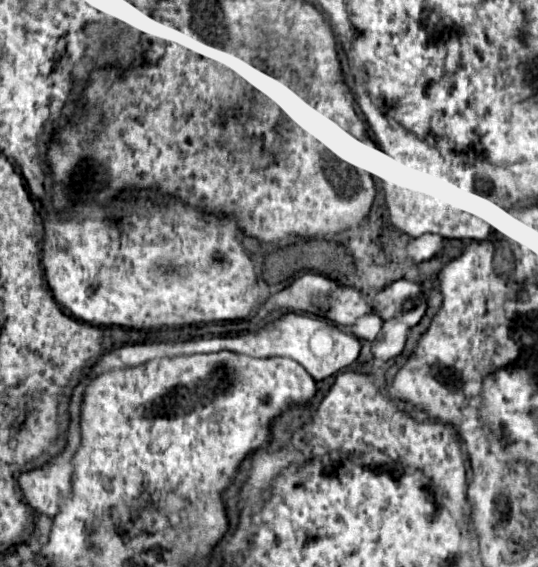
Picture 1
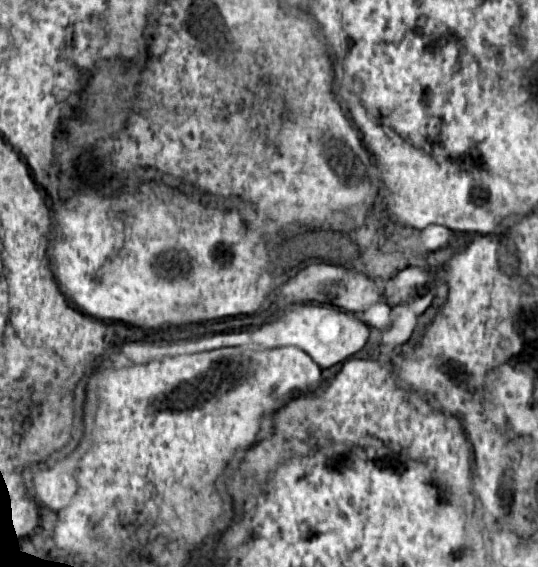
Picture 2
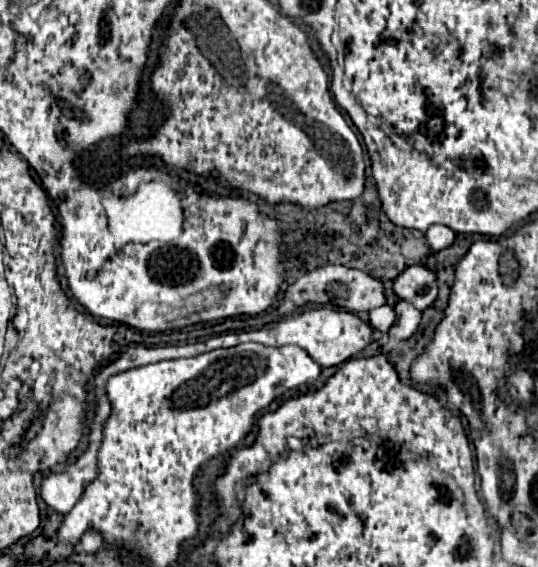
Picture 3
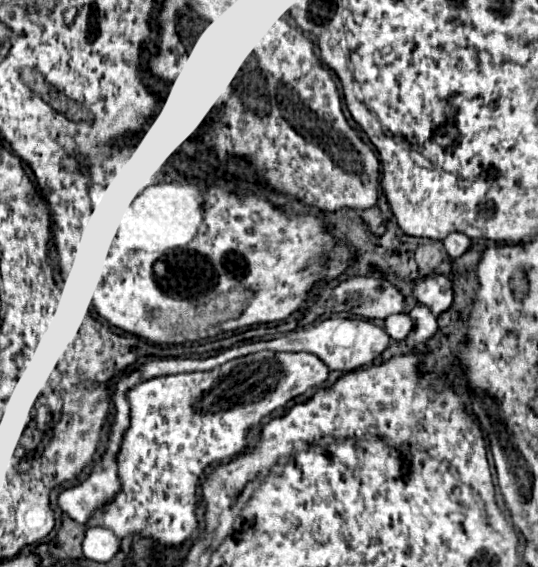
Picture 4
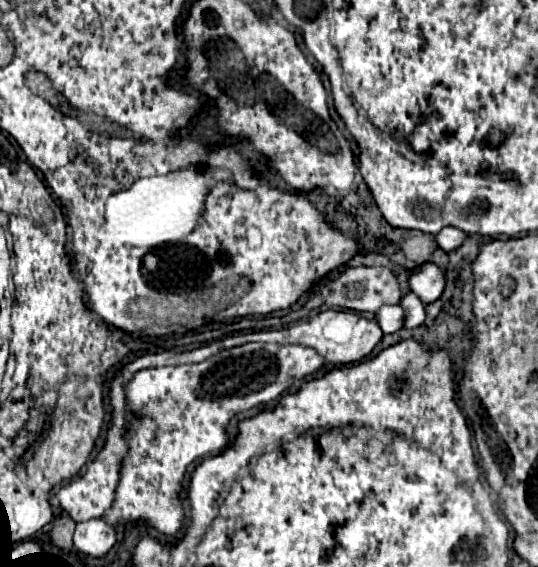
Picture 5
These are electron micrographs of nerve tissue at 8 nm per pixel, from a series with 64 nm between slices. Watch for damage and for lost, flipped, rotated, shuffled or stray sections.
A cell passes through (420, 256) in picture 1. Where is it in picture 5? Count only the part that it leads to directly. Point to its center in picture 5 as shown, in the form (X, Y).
(450, 238)

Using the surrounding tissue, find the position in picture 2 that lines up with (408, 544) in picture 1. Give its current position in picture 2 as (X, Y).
(410, 539)

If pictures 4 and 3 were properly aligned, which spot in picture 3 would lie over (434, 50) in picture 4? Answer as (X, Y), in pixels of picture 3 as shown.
(418, 40)

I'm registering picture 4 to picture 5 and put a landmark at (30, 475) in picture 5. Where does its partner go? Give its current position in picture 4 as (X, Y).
(39, 481)

